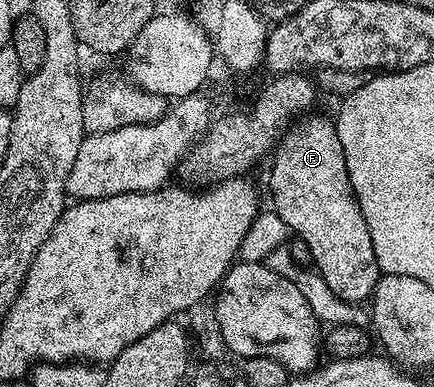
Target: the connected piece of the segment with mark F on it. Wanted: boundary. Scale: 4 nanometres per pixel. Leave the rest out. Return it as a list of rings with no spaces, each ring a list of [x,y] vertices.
[[[311,113],[297,119],[277,139],[272,151],[274,163],[270,166],[270,190],[274,193],[272,208],[284,220],[287,231],[306,245],[313,269],[321,276],[332,292],[351,304],[358,304],[361,298],[373,295],[380,277],[376,252],[372,248],[372,232],[360,212],[360,204],[348,176],[348,164],[344,160],[344,148],[340,148],[337,125],[320,115]]]

